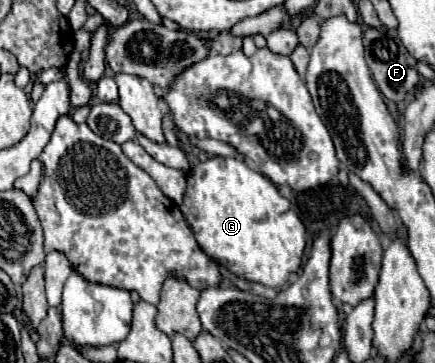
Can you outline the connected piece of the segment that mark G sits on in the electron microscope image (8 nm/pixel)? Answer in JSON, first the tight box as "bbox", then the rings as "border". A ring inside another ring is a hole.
{"bbox":[179,157,305,287],"border":[[[209,157],[187,175],[187,189],[179,205],[199,247],[235,275],[265,287],[281,287],[301,265],[305,226],[291,213],[291,203],[277,191],[269,177],[253,171],[235,157]],[[287,243],[287,245],[263,245]]]}

